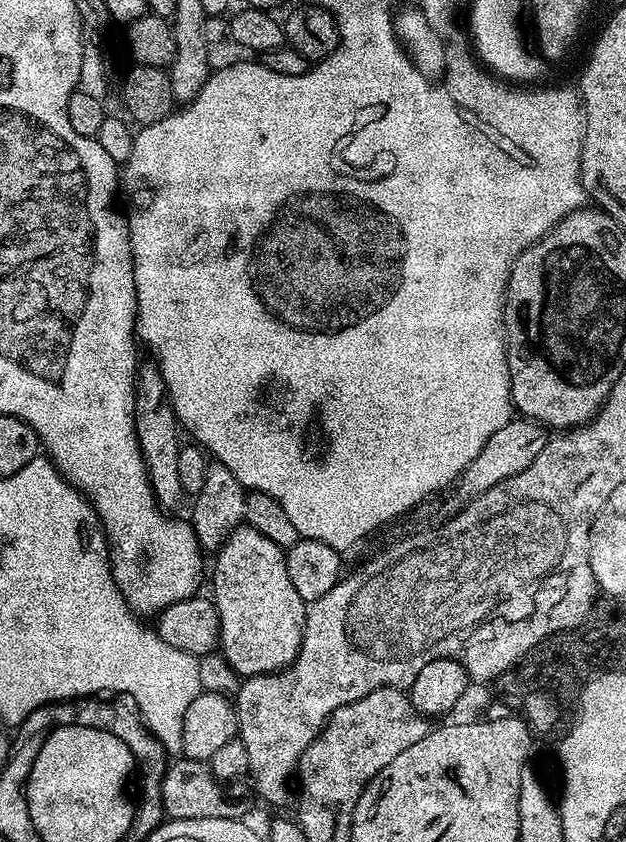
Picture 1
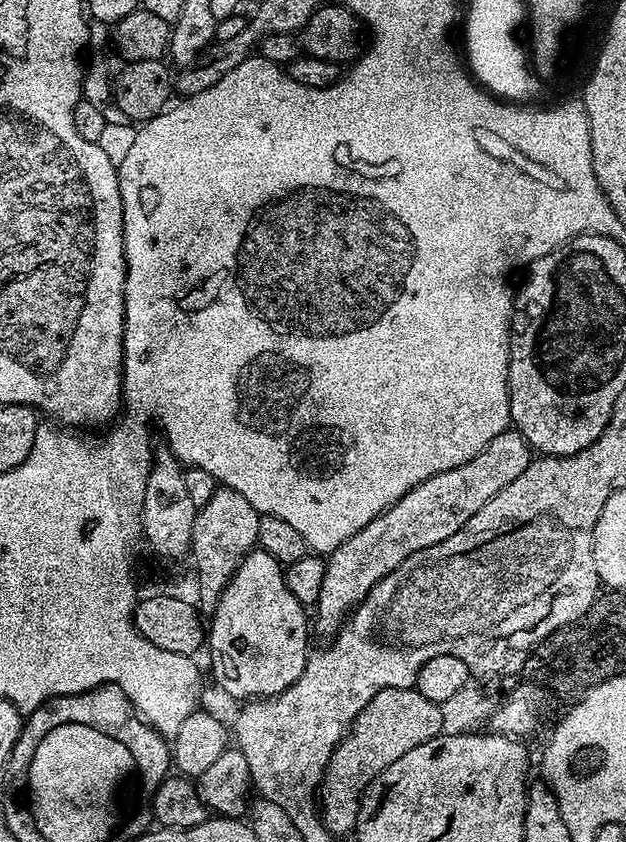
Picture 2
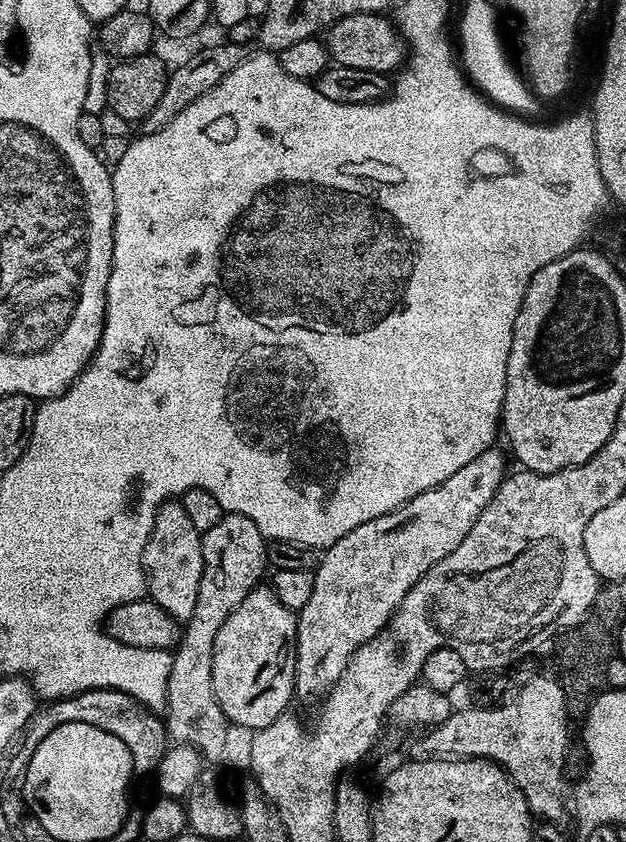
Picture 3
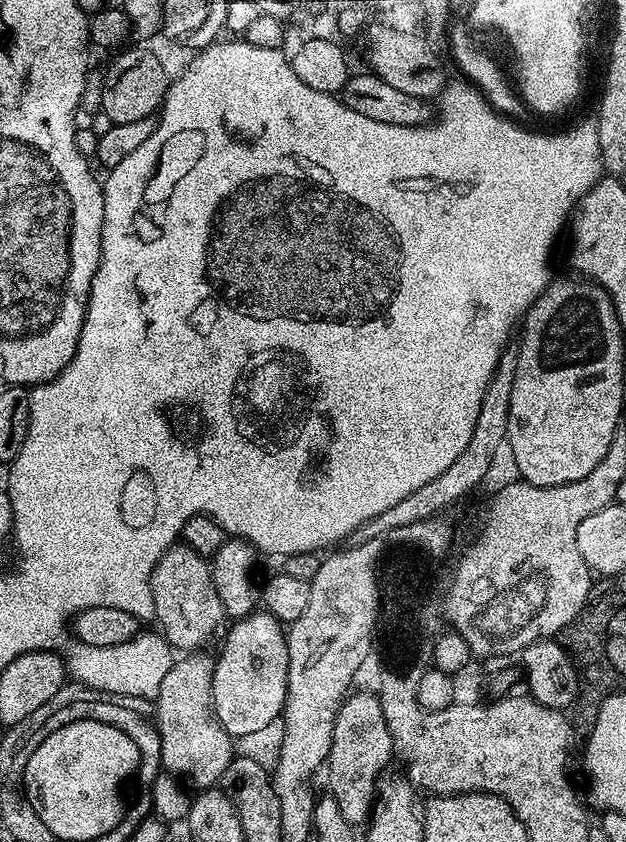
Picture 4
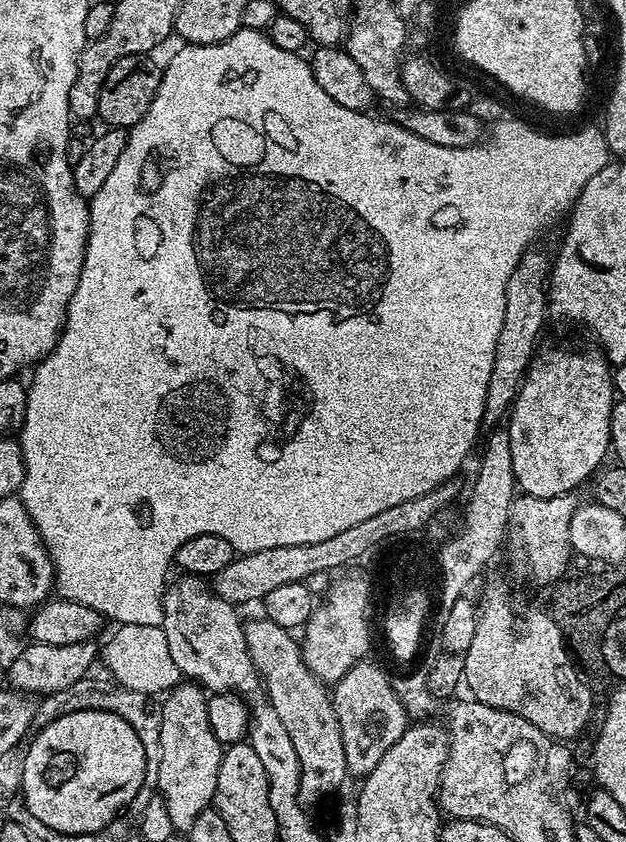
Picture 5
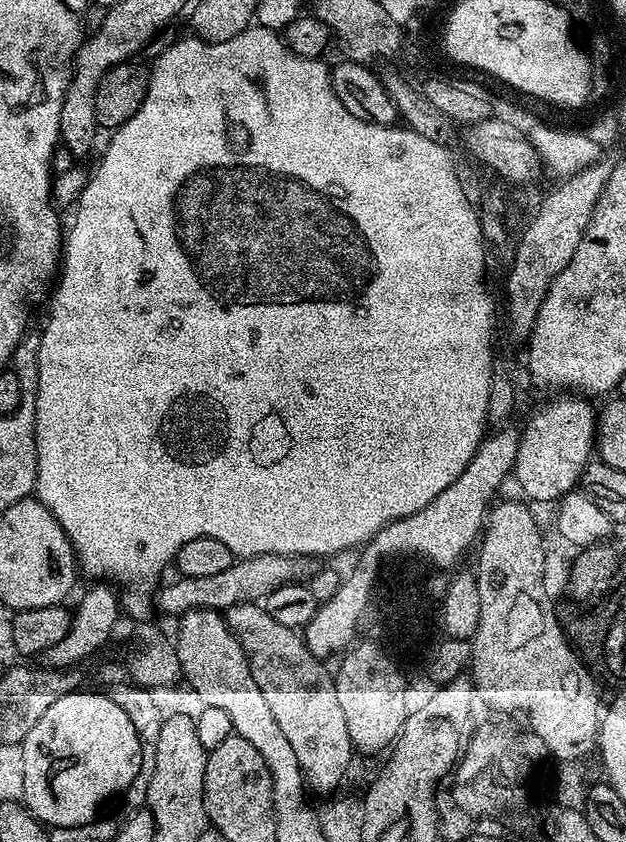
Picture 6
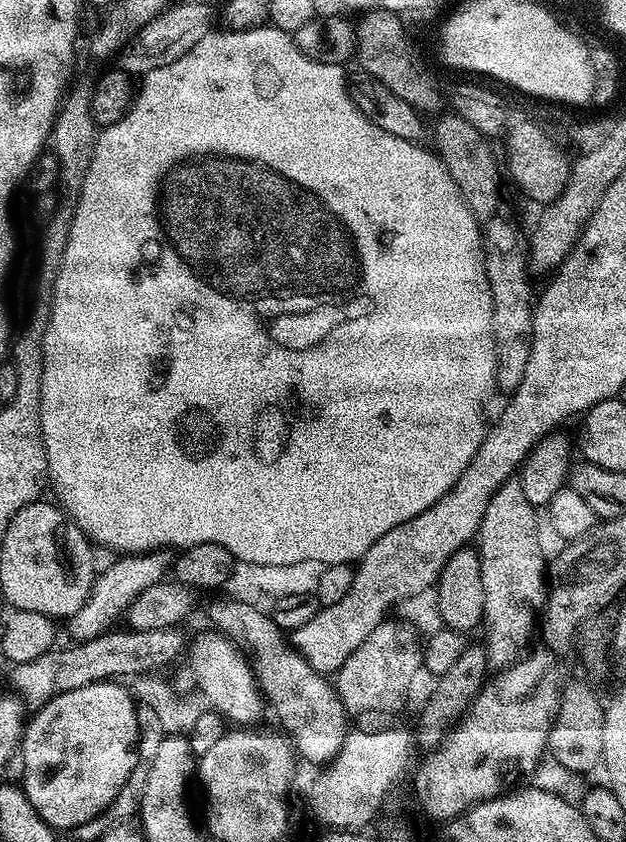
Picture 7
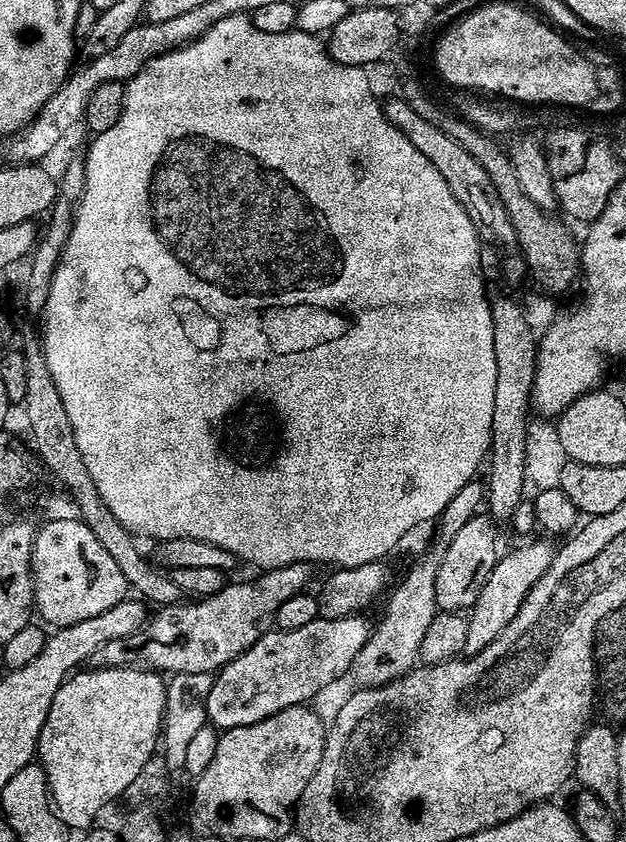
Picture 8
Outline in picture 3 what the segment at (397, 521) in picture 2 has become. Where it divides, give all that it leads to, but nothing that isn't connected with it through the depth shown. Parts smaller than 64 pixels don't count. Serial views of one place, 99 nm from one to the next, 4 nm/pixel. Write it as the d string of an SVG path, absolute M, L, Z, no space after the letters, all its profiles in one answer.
M495 447L488 448L474 462L466 462L462 470L457 470L438 486L410 498L393 512L382 514L370 522L362 522L346 538L338 538L319 557L314 568L314 590L310 593L310 602L298 609L296 621L296 691L295 699L316 700L320 702L327 697L333 684L346 670L350 658L366 642L370 642L388 624L396 607L406 598L406 594L416 585L418 578L430 570L446 554L458 550L462 538L470 534L470 526L478 522L478 514L486 510L490 498L504 481L504 456L496 452Z

